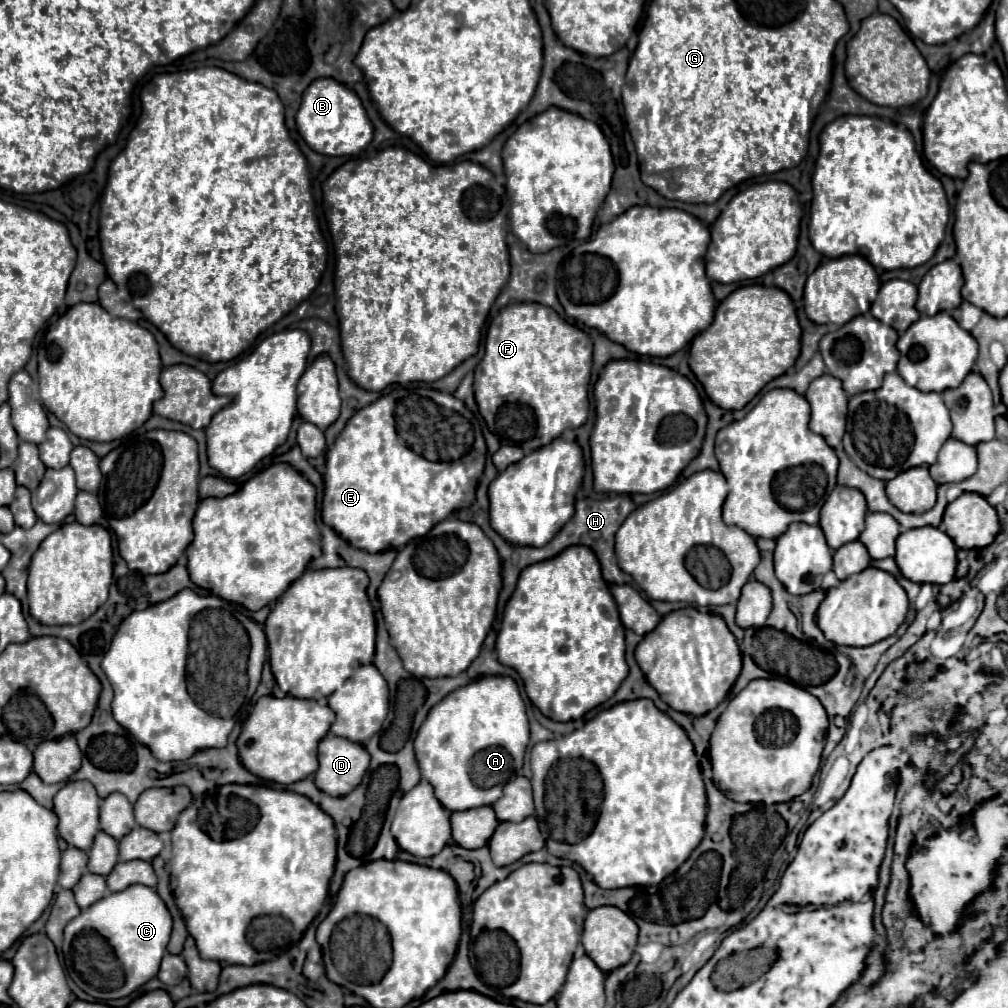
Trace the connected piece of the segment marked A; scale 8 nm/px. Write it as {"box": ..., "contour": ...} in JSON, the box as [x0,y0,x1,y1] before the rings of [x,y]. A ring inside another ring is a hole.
{"box":[414,677,530,811],"contour":[[[480,677],[452,693],[428,711],[414,739],[420,773],[434,787],[436,799],[448,811],[492,805],[502,797],[506,781],[524,765],[530,723],[518,683],[512,677]]]}

